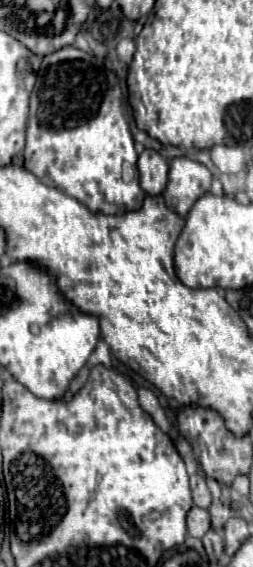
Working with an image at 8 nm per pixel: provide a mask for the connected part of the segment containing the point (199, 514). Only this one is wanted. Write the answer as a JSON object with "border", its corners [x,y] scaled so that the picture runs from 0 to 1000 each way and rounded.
{"border":[[[759,892],[735,914],[743,924],[743,942],[767,949],[798,949],[830,935],[830,903],[783,892]]]}

